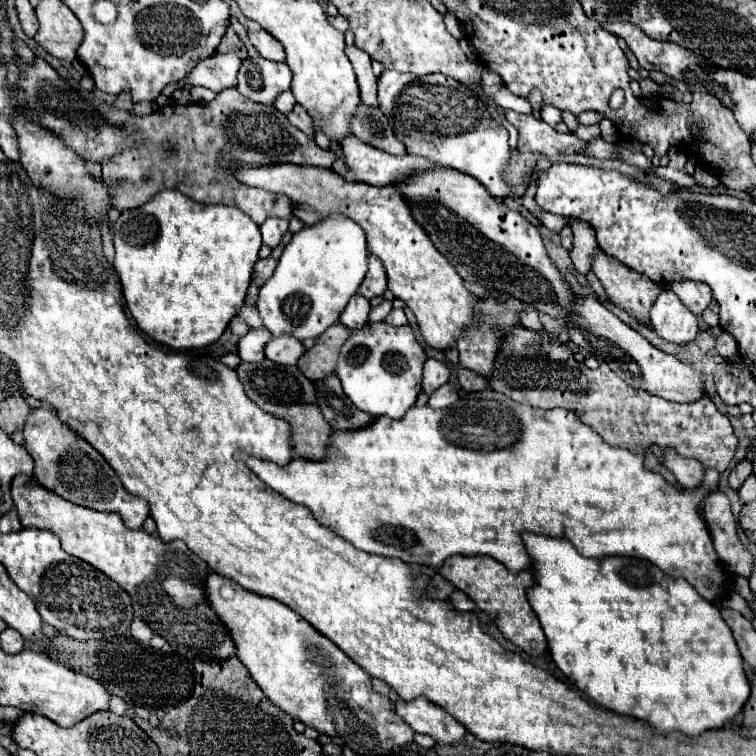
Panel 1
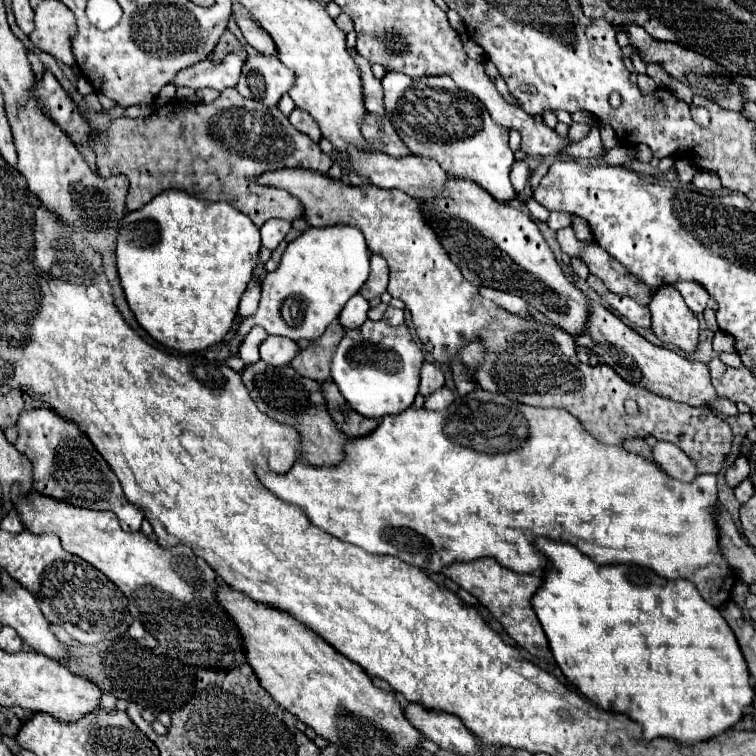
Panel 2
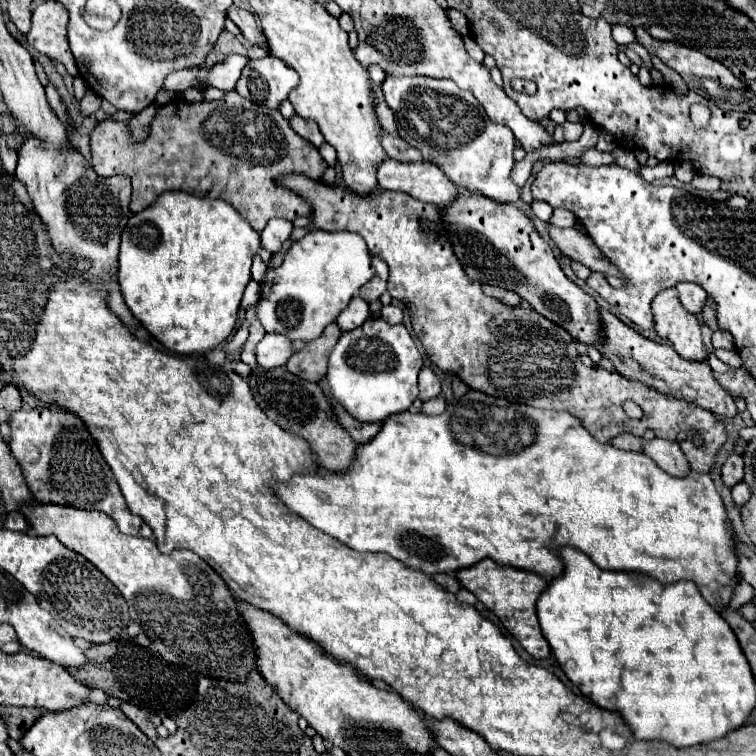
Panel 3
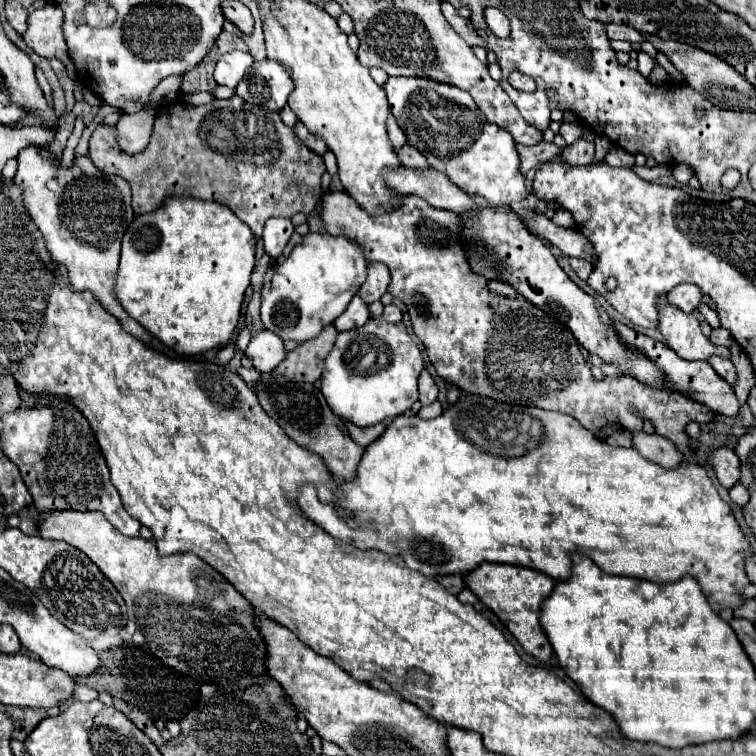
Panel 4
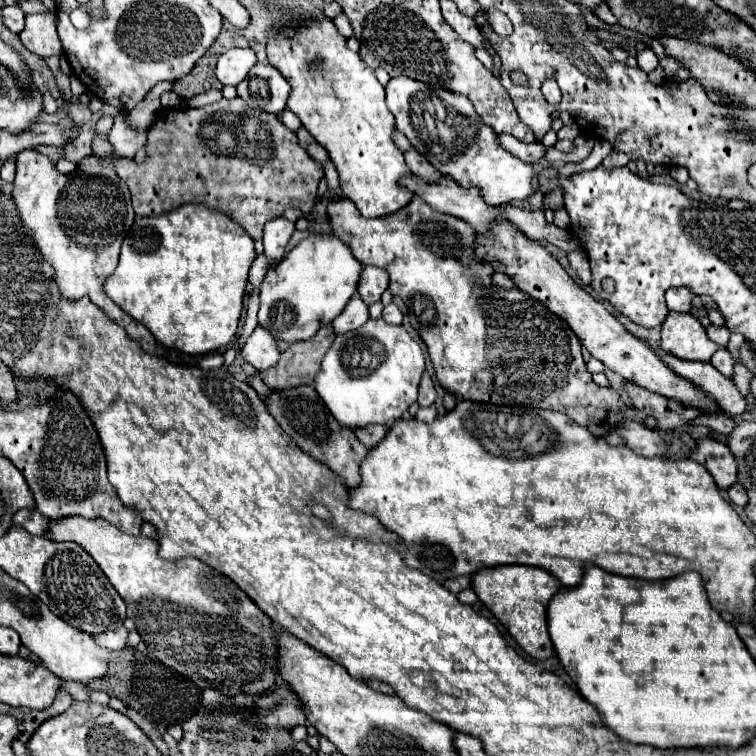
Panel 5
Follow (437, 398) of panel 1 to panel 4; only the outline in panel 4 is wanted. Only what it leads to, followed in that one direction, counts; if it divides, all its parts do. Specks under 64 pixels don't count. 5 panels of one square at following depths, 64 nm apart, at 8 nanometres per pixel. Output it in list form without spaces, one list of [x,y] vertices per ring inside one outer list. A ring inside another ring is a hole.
[[[438,400],[432,402],[432,404],[428,404],[428,406],[422,406],[420,412],[418,412],[420,418],[436,418],[440,414],[442,414],[442,404]]]

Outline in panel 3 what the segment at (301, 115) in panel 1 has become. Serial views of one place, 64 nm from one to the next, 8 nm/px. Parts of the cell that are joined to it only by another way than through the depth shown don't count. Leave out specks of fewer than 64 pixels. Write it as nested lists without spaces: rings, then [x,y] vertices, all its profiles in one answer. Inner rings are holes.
[[[294,114],[294,116],[290,118],[290,126],[292,126],[292,130],[294,130],[294,132],[298,132],[298,134],[300,134],[300,136],[304,136],[306,140],[310,140],[316,148],[324,142],[324,136],[320,134],[318,124],[316,124],[316,122],[312,122],[312,120],[306,120],[306,118],[302,118],[302,116]]]

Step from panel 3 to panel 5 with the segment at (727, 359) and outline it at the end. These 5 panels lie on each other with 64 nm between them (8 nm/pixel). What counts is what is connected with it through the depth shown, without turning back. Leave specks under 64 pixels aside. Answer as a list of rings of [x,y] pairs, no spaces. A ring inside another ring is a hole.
[[[672,310],[662,322],[660,346],[662,350],[672,352],[682,360],[700,360],[700,362],[708,362],[712,354],[720,350],[720,346],[706,336],[698,318],[694,318],[692,314],[680,314]]]

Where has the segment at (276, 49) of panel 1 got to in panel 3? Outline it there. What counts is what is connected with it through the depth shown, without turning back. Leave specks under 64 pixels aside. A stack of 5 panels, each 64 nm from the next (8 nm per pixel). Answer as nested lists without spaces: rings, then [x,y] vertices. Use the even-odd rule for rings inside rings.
[[[232,6],[228,18],[230,18],[230,20],[232,20],[240,30],[242,30],[244,38],[246,38],[250,44],[258,44],[258,46],[262,46],[262,48],[268,52],[268,40],[266,40],[266,36],[258,30],[256,20],[254,20],[254,16],[252,16],[250,12]]]

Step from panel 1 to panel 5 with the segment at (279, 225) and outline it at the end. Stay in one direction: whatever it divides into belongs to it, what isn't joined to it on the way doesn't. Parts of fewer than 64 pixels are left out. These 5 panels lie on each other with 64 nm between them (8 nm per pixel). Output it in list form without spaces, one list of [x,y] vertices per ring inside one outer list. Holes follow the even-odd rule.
[[[274,218],[264,226],[264,254],[268,264],[278,264],[282,260],[292,232],[294,224],[286,218]]]

